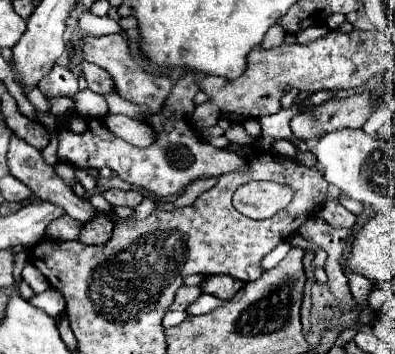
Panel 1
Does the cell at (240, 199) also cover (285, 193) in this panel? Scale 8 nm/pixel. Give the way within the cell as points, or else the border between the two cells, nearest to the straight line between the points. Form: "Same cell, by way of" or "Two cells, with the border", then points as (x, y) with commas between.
Same cell, by way of (263, 196)

